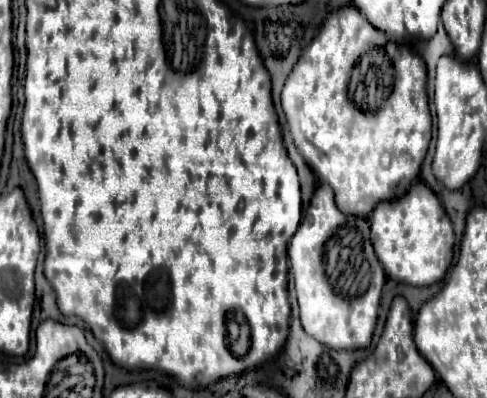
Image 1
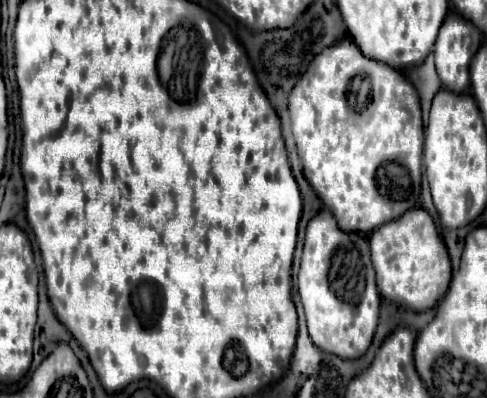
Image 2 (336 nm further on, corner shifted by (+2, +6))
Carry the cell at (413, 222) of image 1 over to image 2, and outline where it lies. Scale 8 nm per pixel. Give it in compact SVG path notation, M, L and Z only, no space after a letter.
M412 208L398 220L376 228L370 234L370 252L382 298L414 312L424 312L434 308L446 294L452 276L450 256L426 210Z

